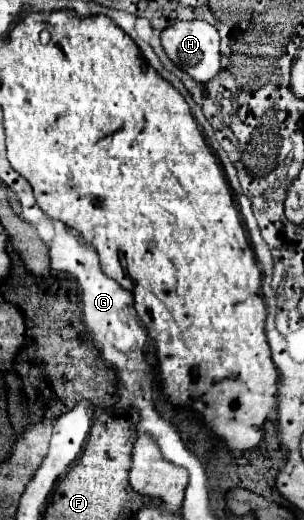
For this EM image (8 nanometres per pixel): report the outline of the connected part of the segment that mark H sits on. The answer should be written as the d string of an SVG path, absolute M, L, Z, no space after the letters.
M177 21L163 29L161 33L161 45L167 53L167 57L189 77L193 77L199 83L205 83L213 79L213 75L219 73L219 33L213 25L207 21Z

